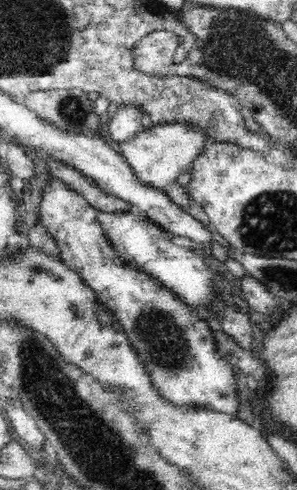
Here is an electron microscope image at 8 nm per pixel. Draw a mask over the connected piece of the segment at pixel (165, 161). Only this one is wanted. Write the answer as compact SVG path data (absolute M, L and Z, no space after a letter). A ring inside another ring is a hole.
M171 123L153 125L148 129L137 132L131 140L121 142L121 158L129 163L137 179L156 189L166 191L169 184L177 182L183 172L191 168L193 160L205 150L205 146L212 140L207 138L205 131L197 130L187 123Z

